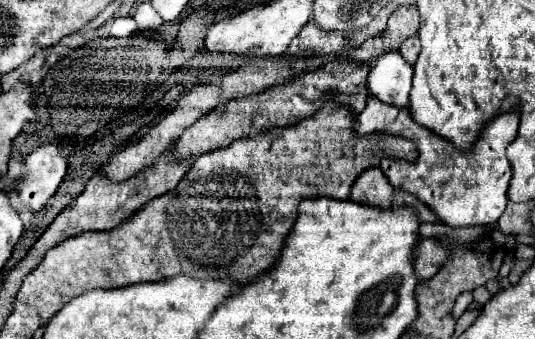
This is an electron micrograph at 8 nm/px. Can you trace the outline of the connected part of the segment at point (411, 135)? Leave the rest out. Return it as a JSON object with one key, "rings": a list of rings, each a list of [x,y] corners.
{"rings":[[[374,96],[368,98],[366,108],[354,120],[356,136],[366,136],[374,132],[382,132],[388,136],[404,136],[416,144],[418,158],[414,164],[408,162],[390,162],[384,170],[384,176],[394,188],[406,190],[414,194],[420,202],[424,202],[442,224],[450,228],[464,226],[488,226],[490,230],[498,230],[498,220],[508,204],[506,190],[510,186],[512,168],[506,158],[506,146],[518,134],[518,114],[508,112],[496,116],[488,126],[484,126],[476,146],[470,152],[456,150],[450,142],[436,136],[434,132],[418,126],[410,118],[408,108],[392,108],[388,104],[380,104]]]}

